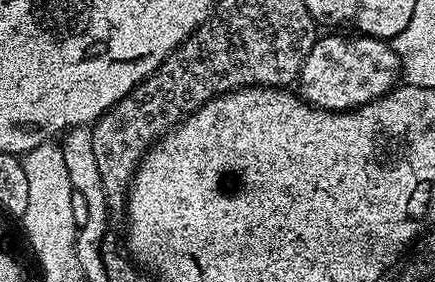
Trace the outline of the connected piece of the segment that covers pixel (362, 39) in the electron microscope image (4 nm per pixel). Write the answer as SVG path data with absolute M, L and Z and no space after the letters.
M342 33L326 34L323 34L314 42L312 53L308 53L302 71L298 75L297 86L300 88L302 98L307 103L325 111L354 111L365 103L376 101L381 95L386 95L389 91L394 90L400 79L402 62L387 40L373 39L371 35L361 33L349 33L350 35L338 35Z

